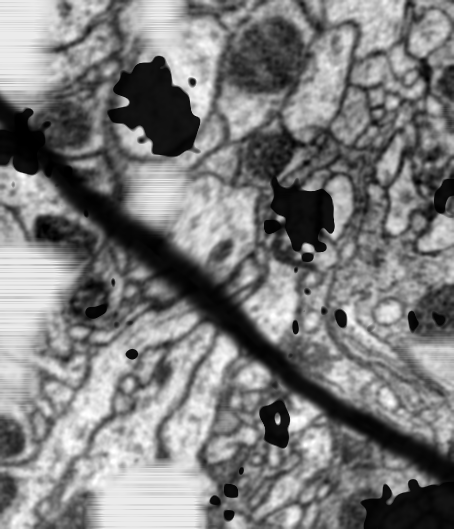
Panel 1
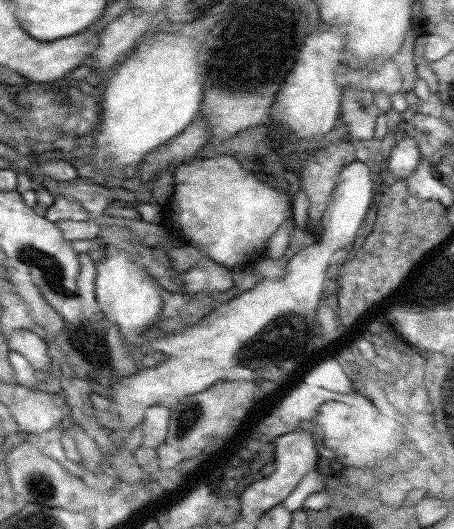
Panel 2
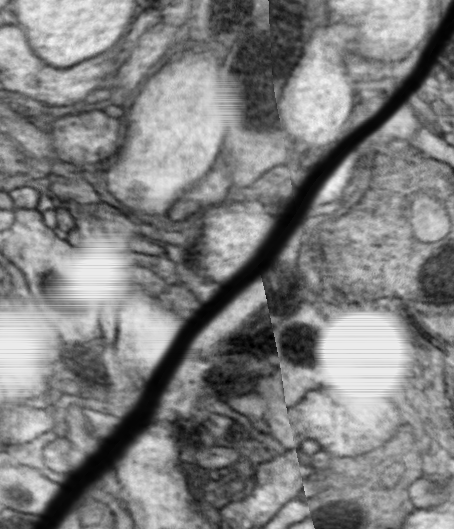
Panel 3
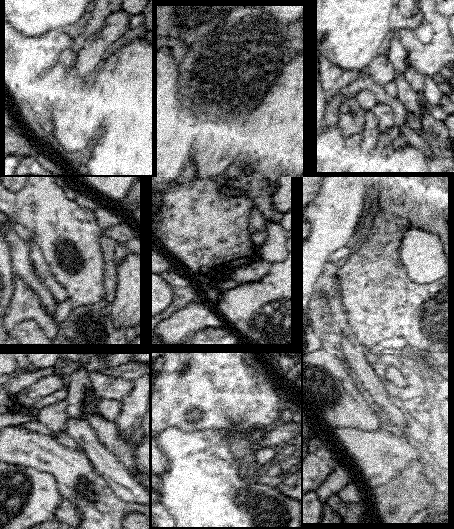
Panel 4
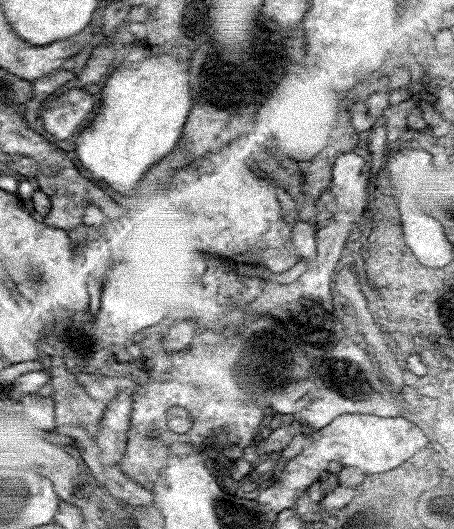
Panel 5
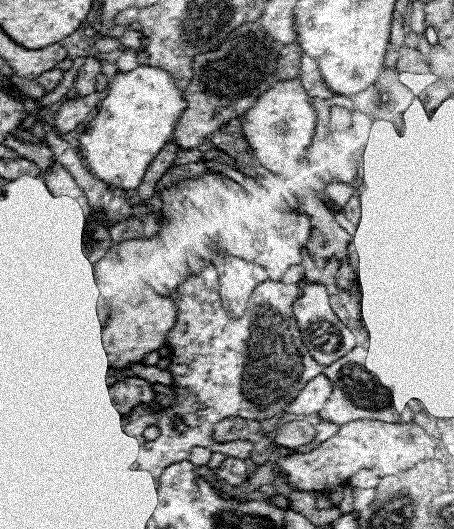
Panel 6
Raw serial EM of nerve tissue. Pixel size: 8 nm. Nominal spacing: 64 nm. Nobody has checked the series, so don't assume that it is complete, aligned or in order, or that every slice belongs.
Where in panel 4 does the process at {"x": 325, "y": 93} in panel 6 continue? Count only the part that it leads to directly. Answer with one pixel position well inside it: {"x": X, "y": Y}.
{"x": 333, "y": 79}

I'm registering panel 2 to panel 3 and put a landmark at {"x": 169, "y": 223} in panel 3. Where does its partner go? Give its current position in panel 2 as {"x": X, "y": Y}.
{"x": 140, "y": 184}

